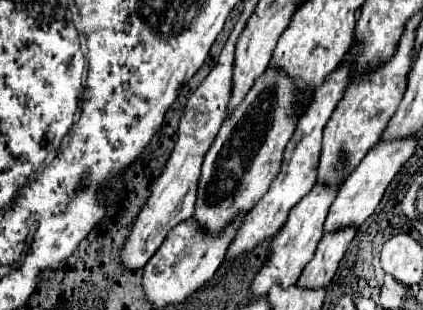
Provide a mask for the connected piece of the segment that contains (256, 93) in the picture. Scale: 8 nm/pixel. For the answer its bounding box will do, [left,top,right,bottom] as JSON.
[193,69,297,233]

